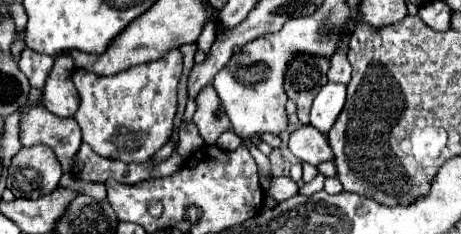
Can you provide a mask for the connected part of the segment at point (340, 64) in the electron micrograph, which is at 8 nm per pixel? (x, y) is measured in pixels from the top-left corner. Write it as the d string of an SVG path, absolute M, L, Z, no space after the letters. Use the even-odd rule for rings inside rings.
M336 51L330 59L330 71L328 71L328 81L332 83L342 83L342 85L348 85L350 81L350 63L346 59L346 53L342 51Z

